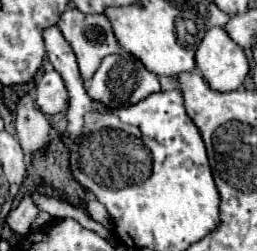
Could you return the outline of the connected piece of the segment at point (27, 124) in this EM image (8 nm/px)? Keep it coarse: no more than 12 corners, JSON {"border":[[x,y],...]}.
{"border":[[30,96],[16,108],[16,132],[26,158],[50,142],[50,120]]}

